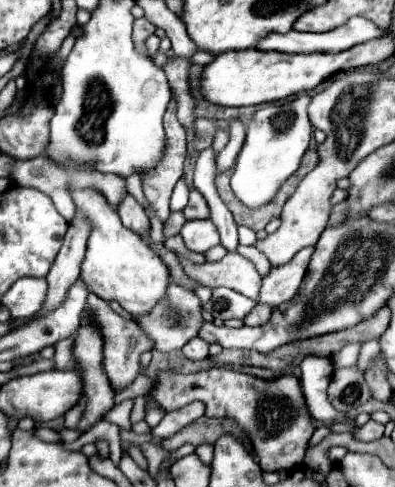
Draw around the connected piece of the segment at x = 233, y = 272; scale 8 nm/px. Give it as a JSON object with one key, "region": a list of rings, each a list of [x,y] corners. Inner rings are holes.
{"region":[[[228,253],[220,261],[206,261],[202,265],[192,263],[190,259],[178,255],[178,261],[182,269],[186,271],[188,277],[194,281],[206,285],[206,287],[228,287],[234,289],[254,301],[258,301],[260,287],[262,287],[262,277],[256,271],[254,263],[240,253]]]}

